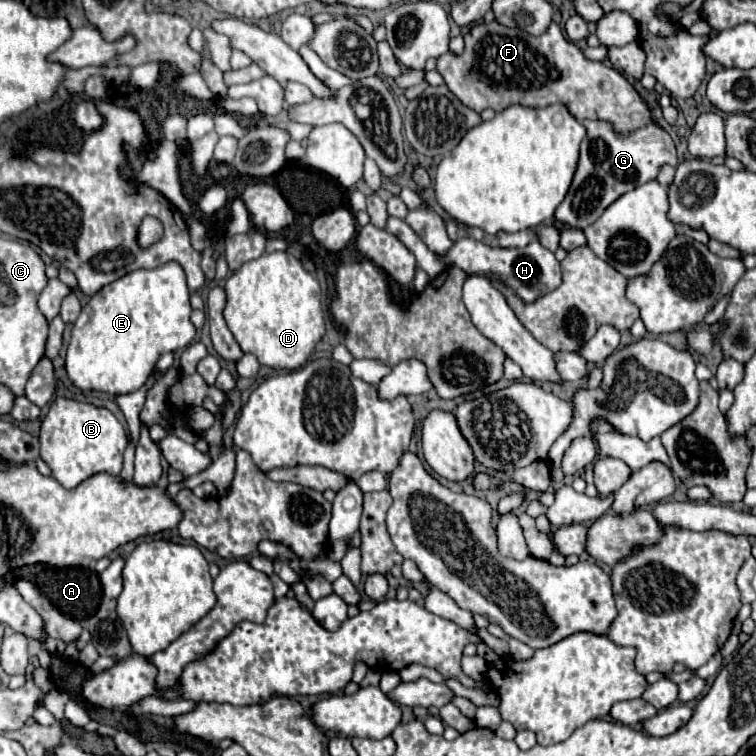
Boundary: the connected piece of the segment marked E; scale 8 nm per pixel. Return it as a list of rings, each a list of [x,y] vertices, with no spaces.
[[[171,261],[157,269],[137,269],[133,273],[127,273],[121,279],[99,289],[77,317],[65,357],[67,375],[79,389],[85,391],[105,391],[113,395],[133,393],[145,385],[159,355],[185,349],[193,341],[195,327],[189,317],[189,289],[181,265]]]

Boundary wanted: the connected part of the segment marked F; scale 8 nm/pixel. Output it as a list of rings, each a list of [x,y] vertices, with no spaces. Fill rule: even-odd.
[[[497,21],[475,25],[465,33],[463,55],[441,55],[437,71],[443,75],[449,91],[477,113],[487,107],[503,111],[515,103],[527,107],[565,103],[579,121],[609,121],[617,133],[633,133],[633,129],[653,123],[651,109],[633,85],[619,71],[585,59],[581,49],[563,37],[557,21],[551,21],[549,29],[539,37],[503,27]]]

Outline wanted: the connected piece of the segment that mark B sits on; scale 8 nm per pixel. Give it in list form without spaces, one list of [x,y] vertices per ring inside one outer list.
[[[61,397],[55,399],[47,411],[47,417],[43,419],[39,443],[41,459],[51,467],[53,477],[65,489],[73,489],[97,473],[117,477],[123,465],[123,451],[129,445],[125,429],[109,409]]]

